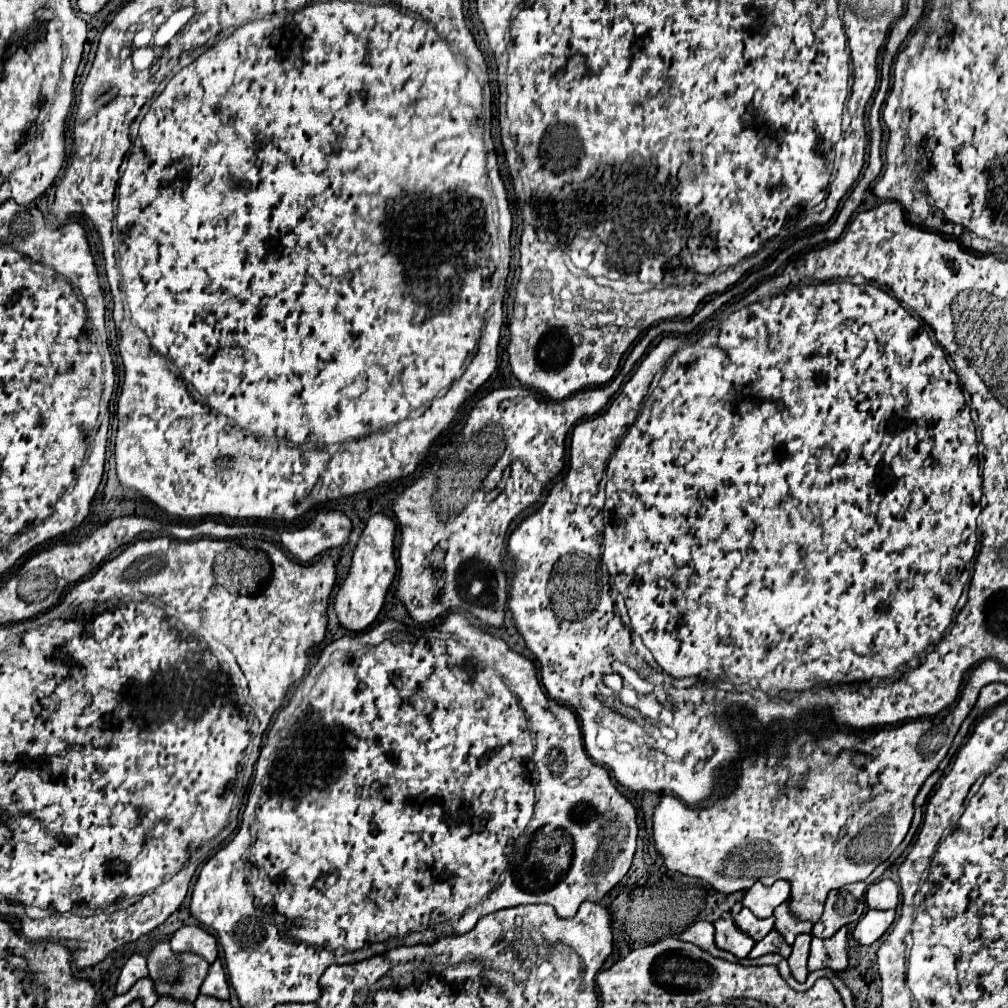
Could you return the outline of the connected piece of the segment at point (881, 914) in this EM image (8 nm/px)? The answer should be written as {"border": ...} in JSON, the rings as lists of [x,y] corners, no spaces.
{"border":[[[868,910],[854,928],[854,938],[862,946],[874,944],[894,922],[894,910]]]}

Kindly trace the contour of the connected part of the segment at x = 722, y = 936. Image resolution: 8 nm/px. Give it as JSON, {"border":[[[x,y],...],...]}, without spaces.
{"border":[[[718,920],[714,922],[716,928],[716,946],[722,950],[728,950],[736,954],[738,958],[746,958],[754,946],[754,940],[750,934],[744,934],[734,920]]]}

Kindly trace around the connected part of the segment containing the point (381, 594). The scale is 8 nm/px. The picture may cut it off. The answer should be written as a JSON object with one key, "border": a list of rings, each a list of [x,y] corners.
{"border":[[[374,514],[368,520],[368,524],[358,540],[358,546],[356,546],[354,558],[352,558],[352,566],[350,566],[350,574],[344,580],[340,592],[336,594],[336,604],[334,604],[340,624],[352,632],[360,632],[360,630],[368,628],[384,606],[384,598],[396,576],[394,538],[396,538],[396,524],[392,522],[392,518],[388,518],[386,514]]]}

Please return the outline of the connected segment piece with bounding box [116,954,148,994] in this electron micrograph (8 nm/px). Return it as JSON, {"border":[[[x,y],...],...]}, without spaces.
{"border":[[[134,954],[122,968],[118,984],[116,984],[116,994],[126,994],[128,988],[132,988],[140,978],[148,976],[148,968],[146,968],[146,956],[142,954]]]}

